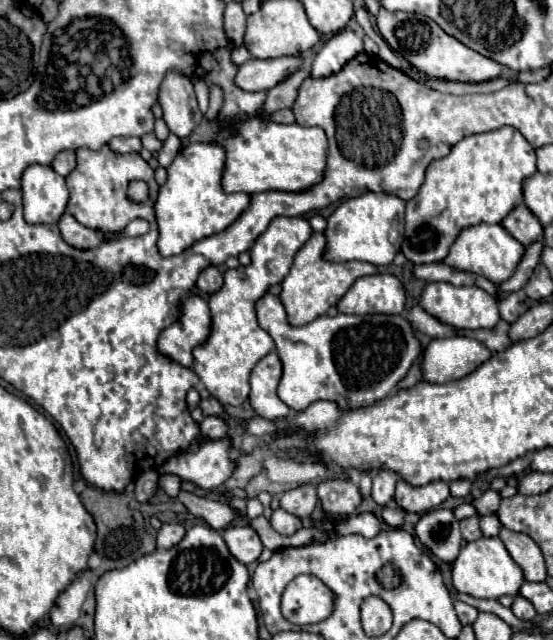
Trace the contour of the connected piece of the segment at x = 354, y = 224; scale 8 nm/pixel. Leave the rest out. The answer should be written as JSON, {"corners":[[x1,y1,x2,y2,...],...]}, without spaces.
{"corners":[[364,193,342,201,326,221,324,259,332,263,356,259,376,267,390,265,404,241,404,205,406,203,400,197,384,193]]}

